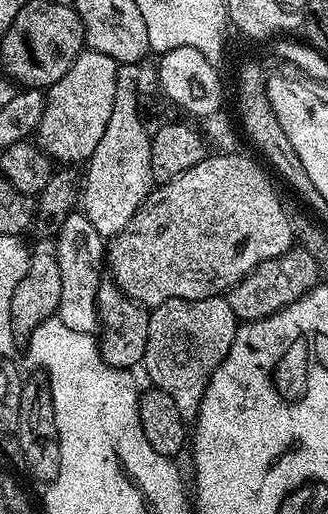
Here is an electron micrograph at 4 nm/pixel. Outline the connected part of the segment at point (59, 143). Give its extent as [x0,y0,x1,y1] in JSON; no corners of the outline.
[36,48,118,164]

